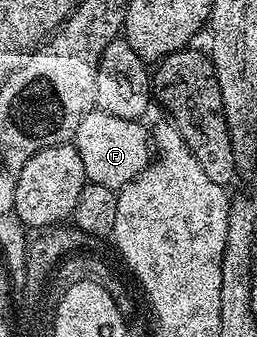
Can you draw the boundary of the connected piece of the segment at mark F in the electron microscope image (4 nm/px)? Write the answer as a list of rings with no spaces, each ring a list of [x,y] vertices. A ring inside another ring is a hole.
[[[93,111],[85,115],[85,119],[81,119],[73,144],[79,150],[81,163],[85,163],[85,175],[90,184],[118,191],[128,185],[150,163],[153,145],[148,130],[146,133],[139,127],[139,121],[117,119],[113,115],[98,111]]]

